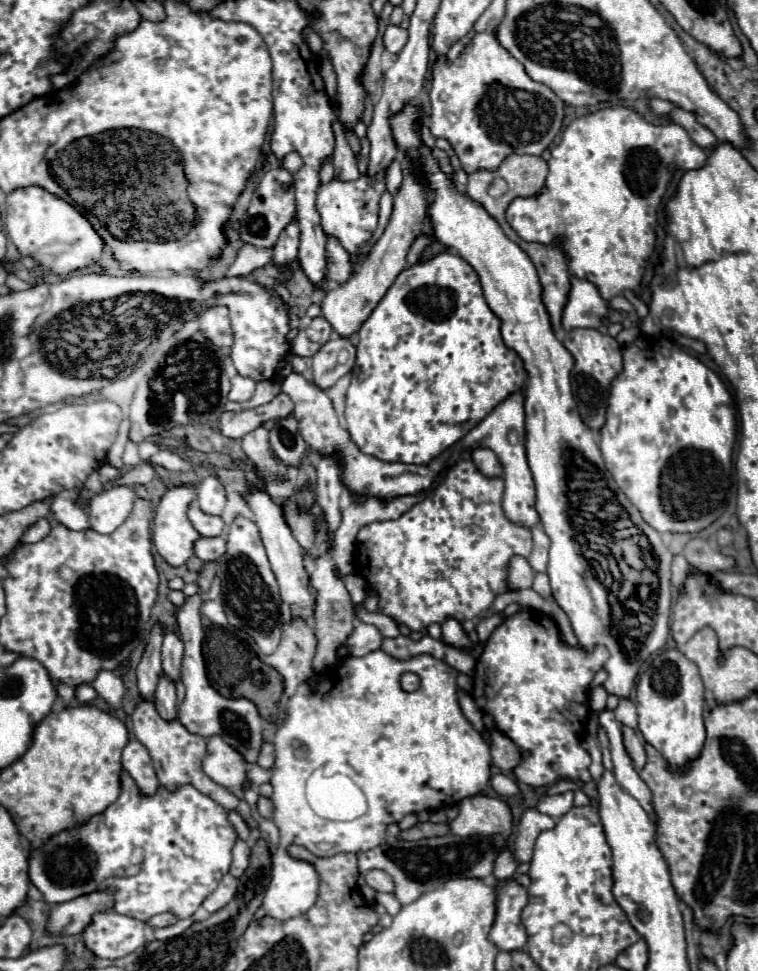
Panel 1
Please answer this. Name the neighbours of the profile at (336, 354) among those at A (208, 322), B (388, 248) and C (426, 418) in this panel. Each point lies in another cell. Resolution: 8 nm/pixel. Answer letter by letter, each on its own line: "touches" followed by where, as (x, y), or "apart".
A: apart
B: touches (342, 337)
C: touches (356, 355)

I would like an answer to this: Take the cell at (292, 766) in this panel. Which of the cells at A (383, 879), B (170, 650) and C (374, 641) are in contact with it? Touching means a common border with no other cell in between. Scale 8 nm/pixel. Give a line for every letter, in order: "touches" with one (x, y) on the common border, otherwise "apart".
A: apart
B: apart
C: touches (364, 655)

